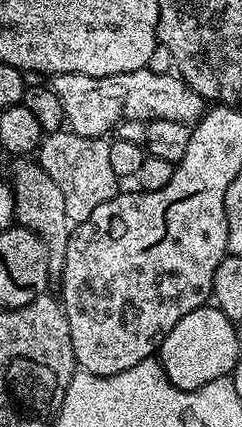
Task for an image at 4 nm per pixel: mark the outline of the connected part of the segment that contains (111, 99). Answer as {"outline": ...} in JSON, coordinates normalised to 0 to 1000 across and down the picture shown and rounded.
{"outline":[[[599,157],[442,180],[351,178],[343,171],[227,173],[207,185],[202,206],[248,244],[273,297],[306,314],[364,323],[455,311],[512,279],[595,286],[682,279],[769,290],[826,286],[855,255],[847,232],[719,171],[649,173],[628,164]]]}

